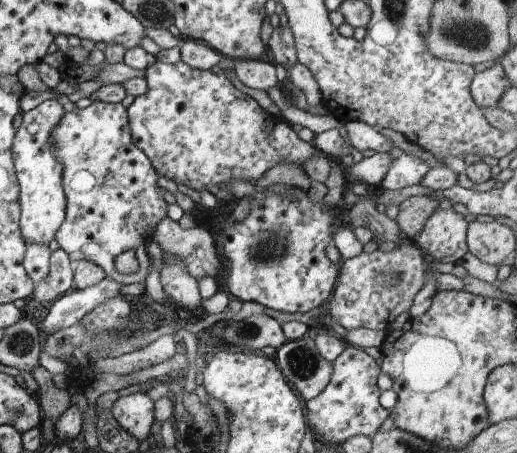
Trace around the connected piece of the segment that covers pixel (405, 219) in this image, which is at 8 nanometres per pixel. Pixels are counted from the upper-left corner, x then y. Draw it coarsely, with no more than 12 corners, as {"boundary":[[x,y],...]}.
{"boundary":[[411,196],[399,205],[397,230],[407,238],[420,234],[440,209],[430,196]]}

